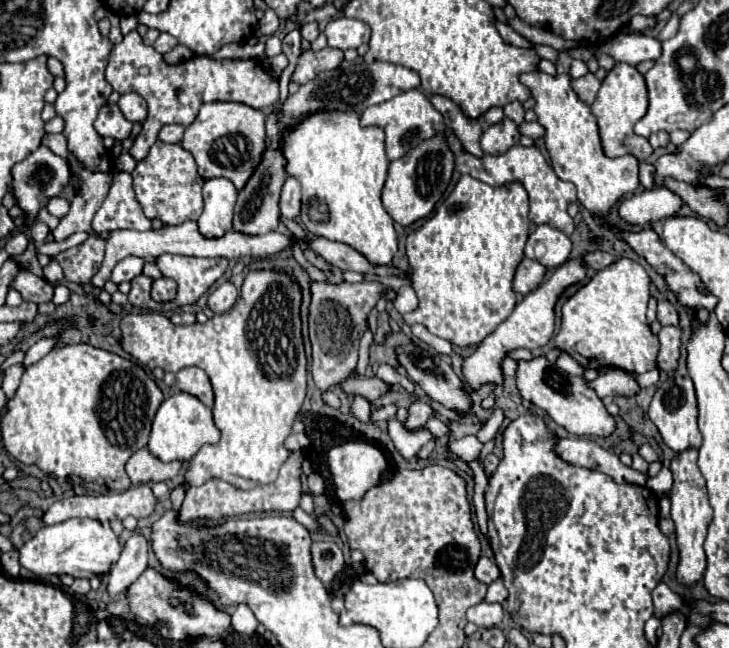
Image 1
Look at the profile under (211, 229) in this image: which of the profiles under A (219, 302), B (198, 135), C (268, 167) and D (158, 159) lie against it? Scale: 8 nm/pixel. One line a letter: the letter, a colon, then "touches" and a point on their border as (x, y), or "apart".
A: apart
B: touches (225, 178)
C: touches (233, 209)
D: touches (202, 201)

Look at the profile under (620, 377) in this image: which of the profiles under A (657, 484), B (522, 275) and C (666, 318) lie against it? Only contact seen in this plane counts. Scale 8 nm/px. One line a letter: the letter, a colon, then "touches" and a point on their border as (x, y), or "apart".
A: apart
B: apart
C: apart

